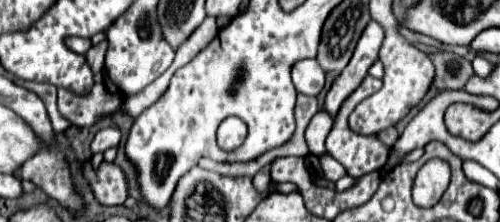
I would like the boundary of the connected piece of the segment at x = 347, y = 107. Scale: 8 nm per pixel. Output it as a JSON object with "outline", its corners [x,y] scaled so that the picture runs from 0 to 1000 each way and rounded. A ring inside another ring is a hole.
{"outline":[[[732,347],[724,365],[724,383],[688,455],[688,473],[680,482],[672,536],[668,536],[668,572],[660,590],[660,608],[652,617],[652,680],[688,743],[692,779],[704,788],[704,797],[716,797],[716,788],[728,788],[732,770],[748,770],[748,761],[764,761],[776,725],[776,698],[780,698],[780,662],[772,662],[768,644],[760,644],[756,608],[712,608],[700,572],[696,572],[696,518],[704,509],[704,482],[712,482],[720,455],[728,455],[740,419],[756,410],[764,392],[764,365],[760,356],[748,356],[748,347]]]}

